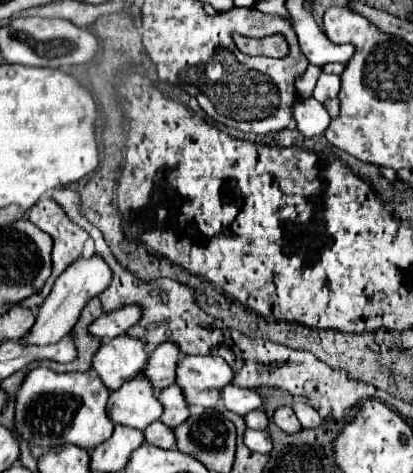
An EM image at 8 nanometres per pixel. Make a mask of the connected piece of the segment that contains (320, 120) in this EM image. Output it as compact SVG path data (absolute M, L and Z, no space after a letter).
M305 98L305 100L297 102L293 116L297 120L297 130L307 138L321 136L331 122L331 116L323 108L323 104L315 102L313 98Z

